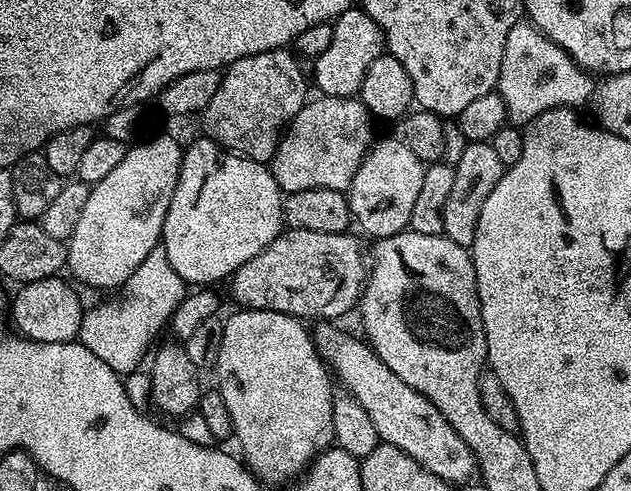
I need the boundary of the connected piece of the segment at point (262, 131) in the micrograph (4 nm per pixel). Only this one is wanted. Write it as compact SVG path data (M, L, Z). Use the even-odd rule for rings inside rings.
M286 48L240 58L222 72L222 81L220 86L216 86L212 102L208 102L208 106L200 113L202 128L206 131L203 133L228 152L237 152L239 156L247 156L249 160L268 162L278 149L278 142L282 139L286 125L308 103L306 84L308 88L308 76L302 72L295 53Z

